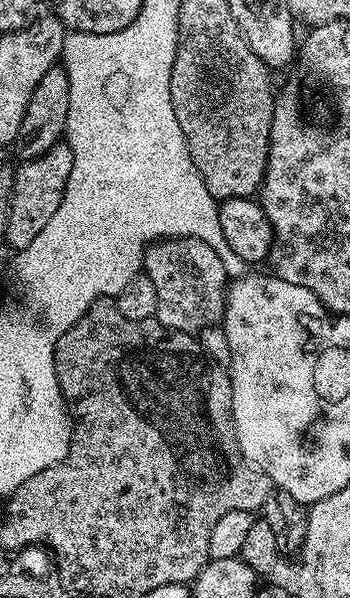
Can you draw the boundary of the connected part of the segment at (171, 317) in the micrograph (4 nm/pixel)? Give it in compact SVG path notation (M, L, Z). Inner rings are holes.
M172 239L148 246L143 254L143 271L157 289L159 308L154 318L171 331L195 335L206 327L222 324L227 309L229 276L214 247L200 239Z

